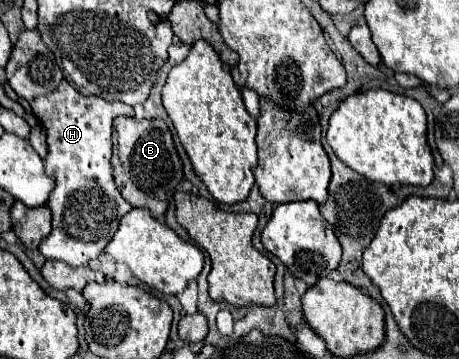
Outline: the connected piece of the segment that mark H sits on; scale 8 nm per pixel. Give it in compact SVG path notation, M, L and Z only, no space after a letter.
M62 80L52 94L40 96L34 102L30 102L30 106L34 116L42 122L48 136L48 156L44 160L46 174L56 180L56 186L46 202L46 206L52 212L52 232L46 240L42 240L40 252L50 260L60 260L66 262L68 266L78 268L94 260L106 248L106 244L116 234L122 216L132 210L132 206L122 198L122 194L114 184L110 158L112 158L112 120L118 116L134 116L134 110L124 102L106 102L96 96L80 96L80 92L76 92L66 80Z

